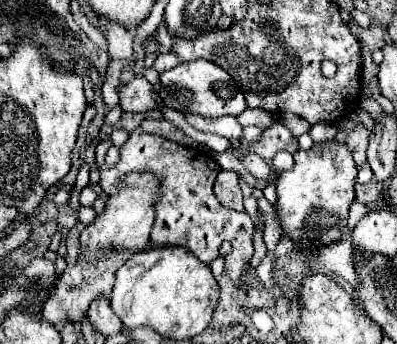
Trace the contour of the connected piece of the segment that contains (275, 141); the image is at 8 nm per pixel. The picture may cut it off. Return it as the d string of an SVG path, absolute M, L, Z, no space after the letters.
M275 121L269 129L265 129L265 131L263 131L263 137L261 137L259 141L251 143L251 151L257 153L267 165L273 165L271 159L273 159L275 153L288 151L294 154L298 149L298 140L295 139L295 137L291 135L291 131L289 131L283 123L279 123L279 121Z

